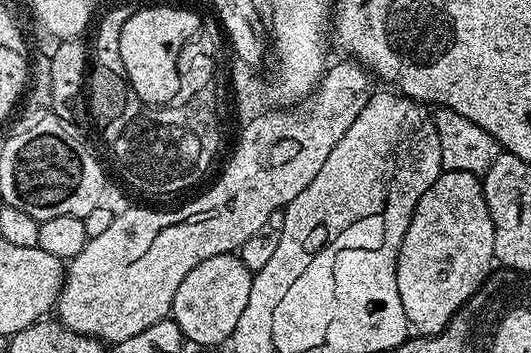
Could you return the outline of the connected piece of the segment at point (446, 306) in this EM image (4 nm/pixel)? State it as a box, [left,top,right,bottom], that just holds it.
[396,170,494,335]

